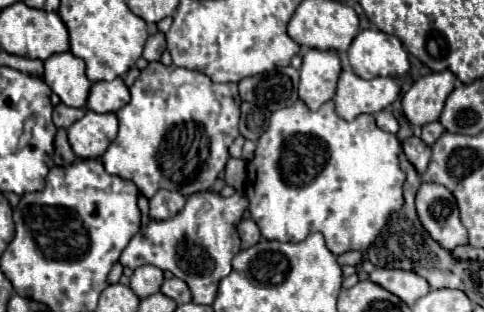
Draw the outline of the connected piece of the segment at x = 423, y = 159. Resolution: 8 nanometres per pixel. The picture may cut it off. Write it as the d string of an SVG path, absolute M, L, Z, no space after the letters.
M414 135L408 137L402 143L402 147L404 147L404 153L406 153L408 161L416 167L418 175L422 175L426 171L426 167L428 167L428 161L430 161L430 147L422 139L418 139Z

